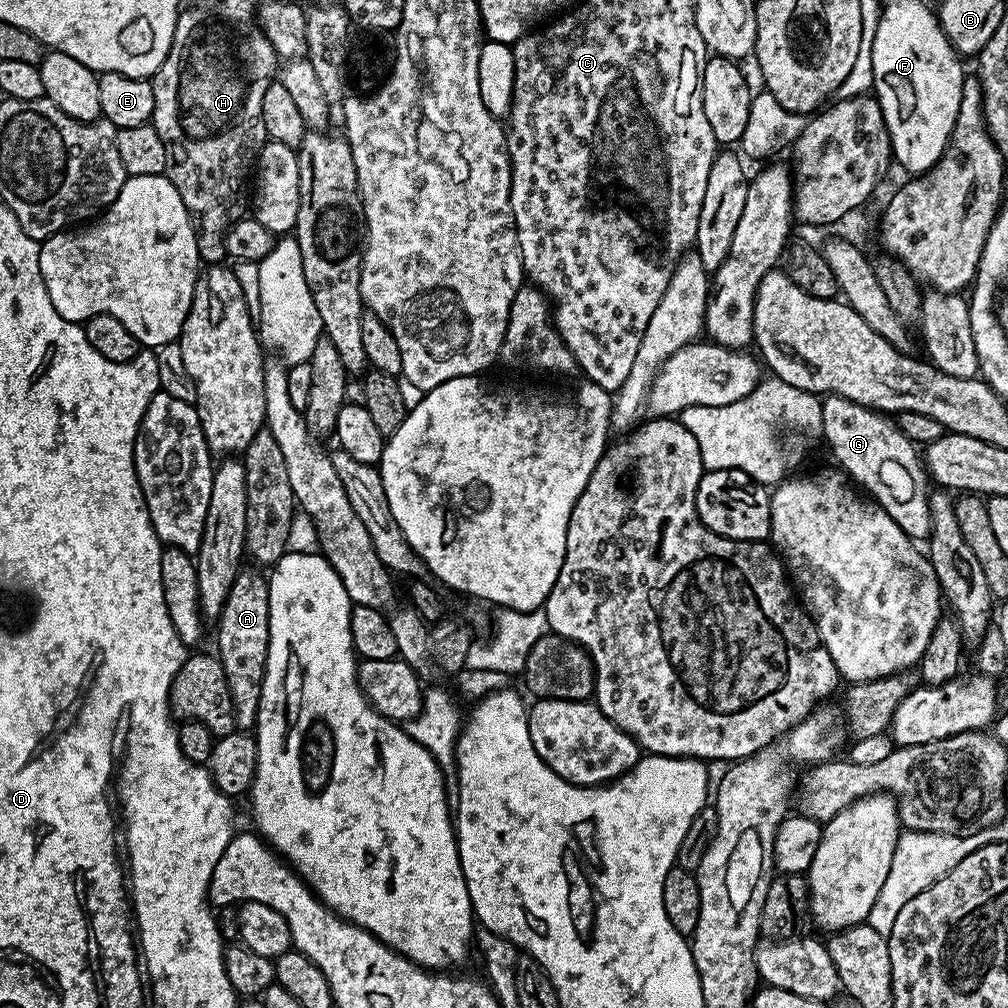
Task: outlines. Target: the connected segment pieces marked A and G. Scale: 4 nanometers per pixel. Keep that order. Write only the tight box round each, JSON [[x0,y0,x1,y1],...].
[[214,570,270,730],[822,395,931,541]]

